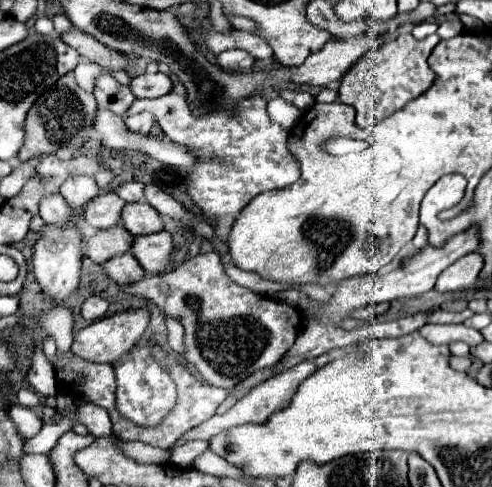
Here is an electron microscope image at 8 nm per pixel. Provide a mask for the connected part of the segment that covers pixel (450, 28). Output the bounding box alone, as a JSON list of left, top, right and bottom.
[437,17,463,39]

